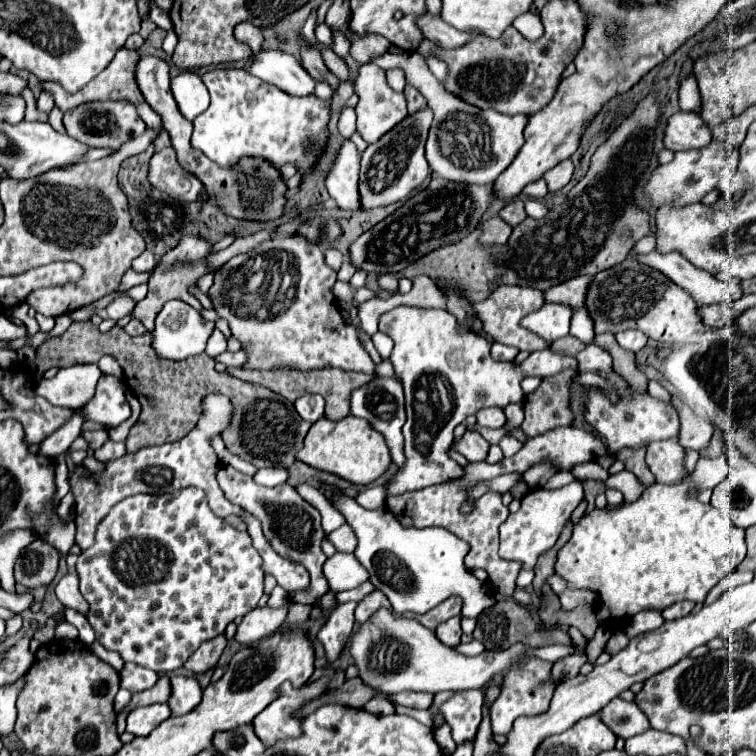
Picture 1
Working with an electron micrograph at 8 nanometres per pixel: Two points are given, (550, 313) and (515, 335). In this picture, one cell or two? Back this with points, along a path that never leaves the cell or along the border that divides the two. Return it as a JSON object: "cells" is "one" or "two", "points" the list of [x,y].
{"cells":"two","points":[[546,303],[543,304],[542,308],[527,314],[521,320],[520,325],[529,332],[542,337],[548,347]]}

